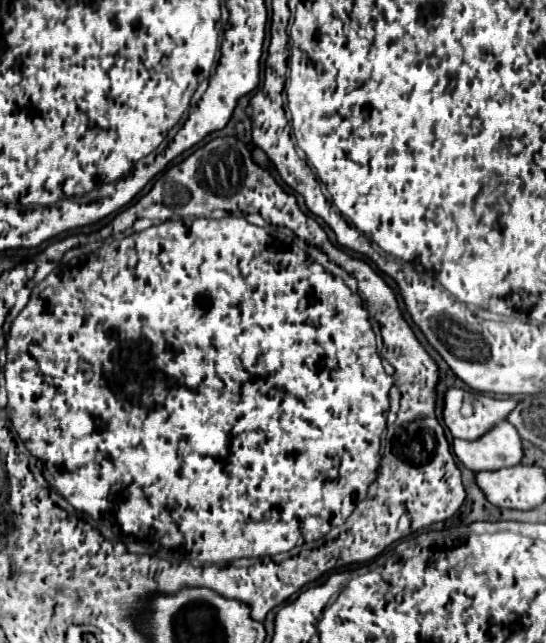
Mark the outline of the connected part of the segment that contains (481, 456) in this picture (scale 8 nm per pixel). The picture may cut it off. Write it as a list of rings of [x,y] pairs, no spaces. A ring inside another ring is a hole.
[[[508,421],[496,423],[496,427],[492,427],[492,431],[480,439],[454,439],[452,449],[460,463],[472,471],[496,471],[502,467],[514,467],[522,459],[520,435]]]

